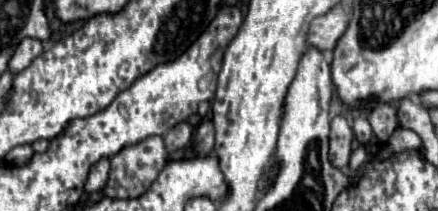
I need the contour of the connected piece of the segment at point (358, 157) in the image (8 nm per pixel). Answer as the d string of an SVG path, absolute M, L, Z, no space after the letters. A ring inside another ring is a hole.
M358 146L354 152L352 152L352 158L350 158L350 170L356 172L364 162L366 162L368 154L366 154L366 148L364 146Z

